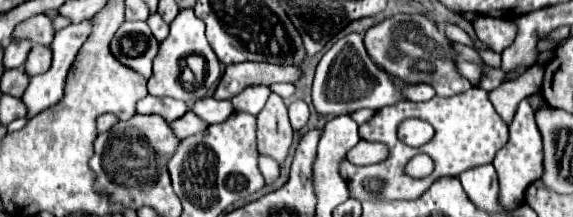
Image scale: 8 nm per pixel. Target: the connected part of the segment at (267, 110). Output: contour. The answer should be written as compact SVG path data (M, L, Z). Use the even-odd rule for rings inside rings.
M272 92L266 106L256 116L256 120L258 120L258 152L274 158L278 166L284 166L284 160L292 146L292 128L282 98Z

